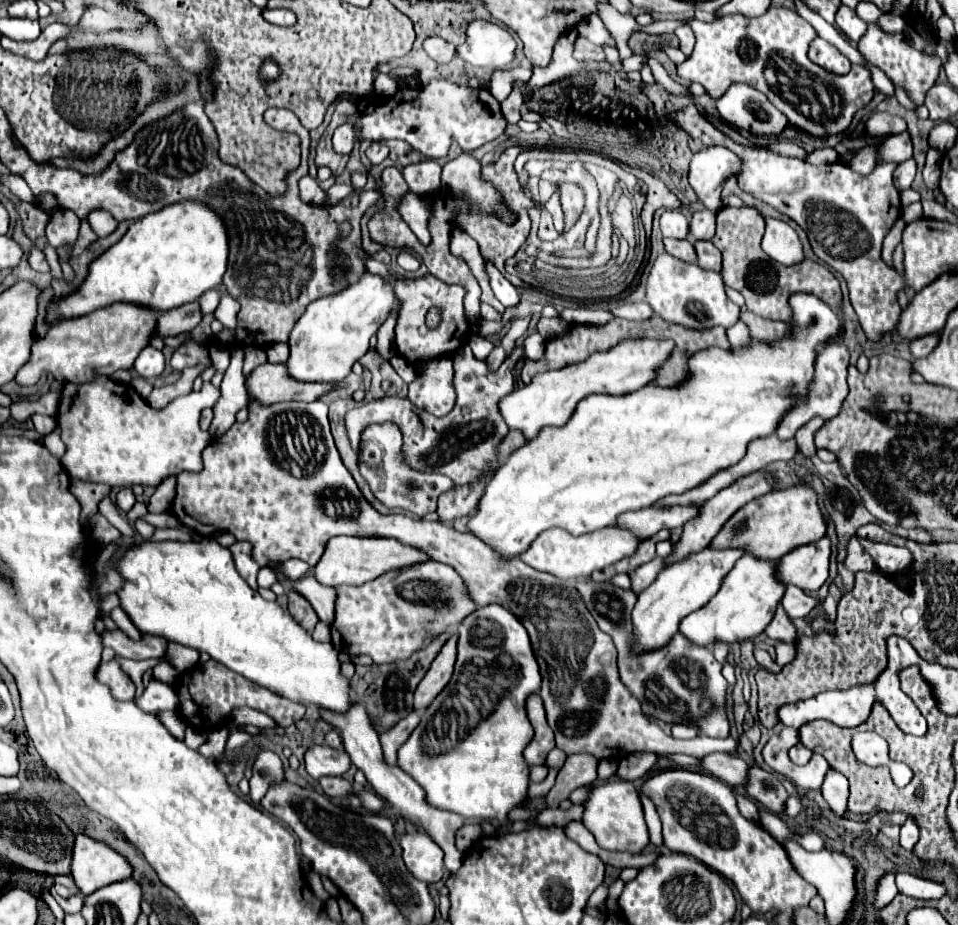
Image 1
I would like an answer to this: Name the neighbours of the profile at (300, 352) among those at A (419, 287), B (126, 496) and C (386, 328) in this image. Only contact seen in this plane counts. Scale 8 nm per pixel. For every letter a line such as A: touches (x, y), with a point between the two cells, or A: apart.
A: touches (394, 292)
B: apart
C: touches (384, 320)

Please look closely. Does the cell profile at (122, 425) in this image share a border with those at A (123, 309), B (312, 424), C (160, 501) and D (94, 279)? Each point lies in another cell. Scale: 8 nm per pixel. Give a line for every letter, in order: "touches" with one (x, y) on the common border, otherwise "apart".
A: touches (87, 382)
B: touches (200, 459)
C: touches (166, 476)
D: apart

